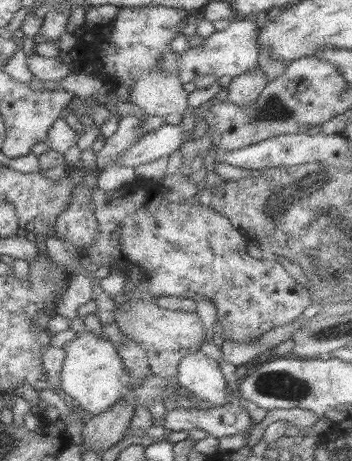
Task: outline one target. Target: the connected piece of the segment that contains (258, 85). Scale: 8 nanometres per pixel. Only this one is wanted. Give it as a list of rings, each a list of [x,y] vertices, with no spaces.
[[[253,68],[232,77],[226,88],[228,102],[235,106],[247,106],[253,103],[267,84],[266,77],[260,68]]]

